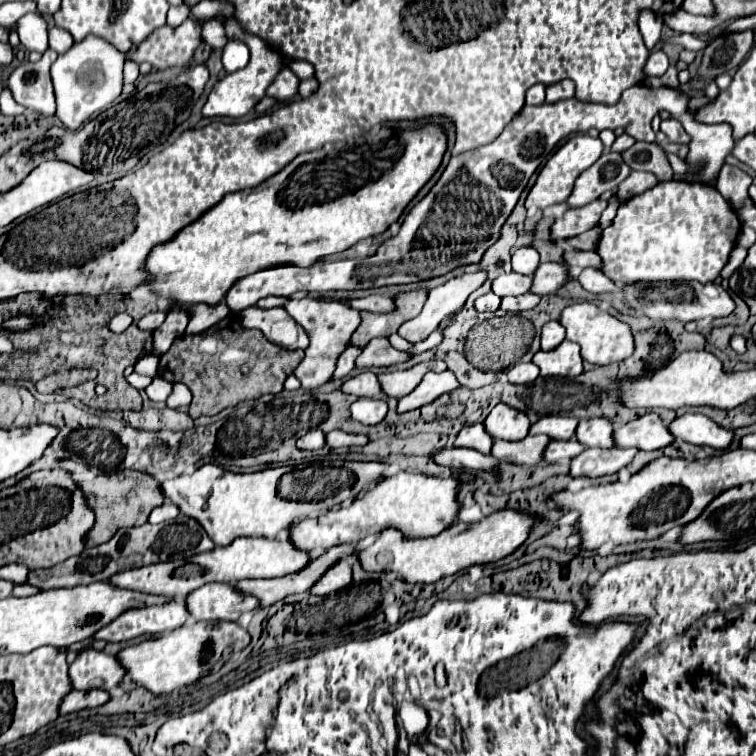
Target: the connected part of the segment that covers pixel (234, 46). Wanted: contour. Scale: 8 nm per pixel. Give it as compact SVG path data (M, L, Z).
M227 42L227 46L223 48L223 56L221 56L223 68L227 72L237 72L241 68L245 68L249 64L249 52L247 46L243 42Z

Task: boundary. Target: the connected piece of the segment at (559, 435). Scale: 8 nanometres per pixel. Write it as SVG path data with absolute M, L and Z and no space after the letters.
M543 416L531 426L531 434L547 434L555 440L569 440L575 436L579 420L563 416Z

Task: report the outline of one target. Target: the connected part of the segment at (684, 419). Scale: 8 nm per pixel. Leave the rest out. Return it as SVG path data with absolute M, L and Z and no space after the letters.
M703 414L679 416L669 424L669 428L671 428L671 434L679 440L685 440L697 446L713 446L719 450L727 450L735 438L733 430L721 428L719 424L715 424Z

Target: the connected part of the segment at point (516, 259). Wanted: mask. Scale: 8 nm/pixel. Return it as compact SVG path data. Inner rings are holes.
M533 246L517 248L513 252L513 256L511 256L511 266L513 266L513 272L531 276L535 272L535 268L539 266L539 254L537 254L537 250Z

